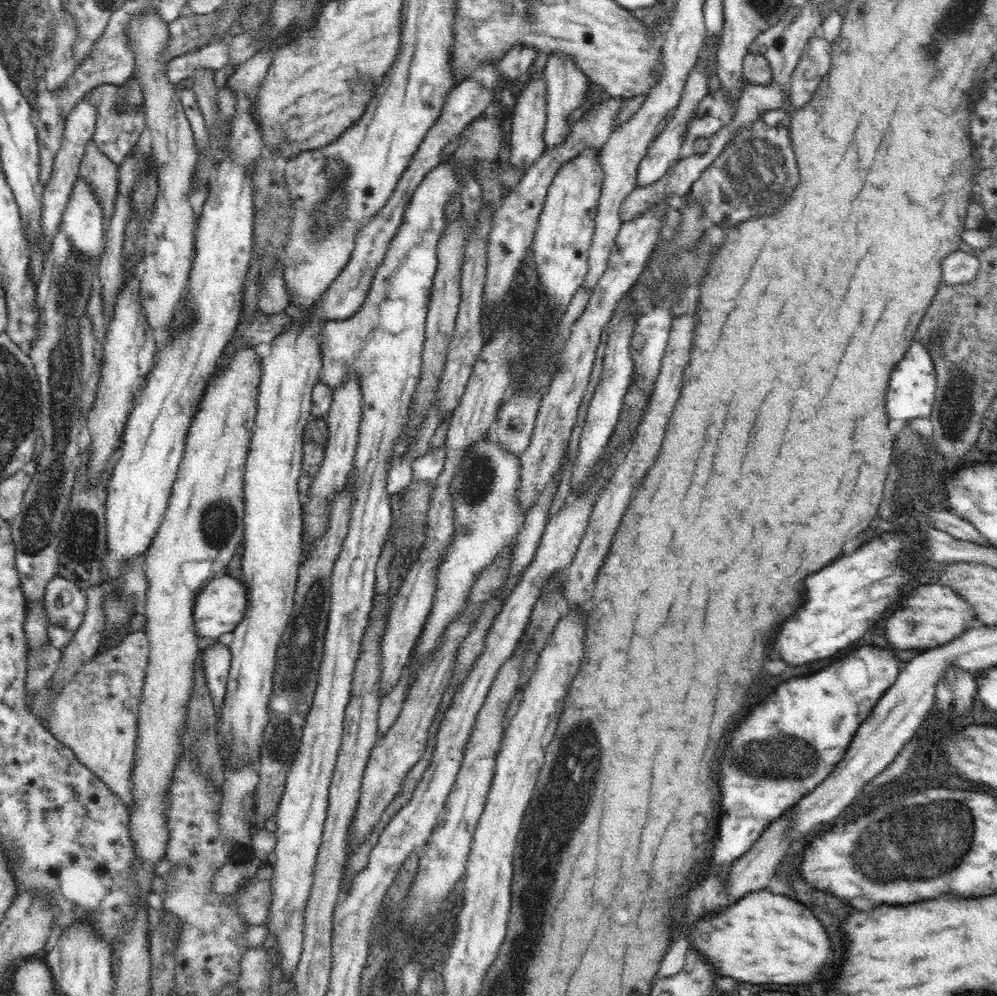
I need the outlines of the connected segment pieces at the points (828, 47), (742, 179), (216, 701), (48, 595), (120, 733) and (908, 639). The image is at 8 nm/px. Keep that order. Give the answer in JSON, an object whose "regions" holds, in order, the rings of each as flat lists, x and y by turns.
{"regions":[[[820,31,809,38,808,50,803,52,800,64,791,76,789,98,795,108,804,108,812,100,818,84,830,70,832,48,832,43]],[[782,108,766,110,749,129,740,128,722,154,716,156,701,177,693,182,686,197,690,195,690,201,696,201,698,207,704,209,707,221,732,229,735,224,750,217,775,213,784,204,784,200,788,200,798,180,798,166,789,135,790,119,789,113]],[[216,639,214,644,201,651,200,656,204,665,204,677,206,677,206,684,212,697,214,710,217,717,220,718,231,665,231,650,228,645]],[[59,575,48,582,43,605,50,624,75,632,84,620,87,605,87,597,80,591,75,582]],[[138,630,128,633,120,644,105,651,96,653,91,659,84,661,74,676,63,684,55,693,48,686,41,688,31,696,33,712,47,724,47,729,60,741,68,746,80,763,84,764,96,777,108,785,108,788,122,800,128,811,135,808,135,799,132,795,132,774,135,766,135,751,137,744,138,708,140,696,144,688,144,678,150,656,150,645,145,631]],[[922,584,920,588,914,588,908,593,910,596,906,596,888,618,888,626,886,626,888,642,894,648,908,650,908,648,944,646,948,642,952,642,954,638,958,638,964,630,969,628,968,618,975,617,968,601,948,586]]]}

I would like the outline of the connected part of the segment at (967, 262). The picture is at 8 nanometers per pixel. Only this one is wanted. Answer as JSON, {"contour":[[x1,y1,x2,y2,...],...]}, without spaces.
{"contour":[[952,252,942,262,942,284,964,285,972,283,980,270,980,261,966,252]]}

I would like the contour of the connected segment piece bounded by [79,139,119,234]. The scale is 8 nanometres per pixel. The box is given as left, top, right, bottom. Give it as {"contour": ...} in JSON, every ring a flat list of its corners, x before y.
{"contour":[[90,139,85,146,79,176,92,187,94,199,98,199,104,215,104,234,110,226,115,209,116,195,118,194,119,166,108,159]]}

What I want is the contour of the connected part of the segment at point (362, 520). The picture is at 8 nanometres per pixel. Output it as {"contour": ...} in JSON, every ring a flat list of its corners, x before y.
{"contour":[[440,163,433,168,424,180,414,190,413,197,403,212,403,221,397,233,389,242,388,252,378,268,366,300,360,310,347,320,328,320,324,324,324,332,319,336,319,345,322,355,320,380,328,385,333,392,338,390,339,384,348,376,358,376,358,383,363,393,363,417,359,426,359,437,356,445,354,466,356,478,350,490,352,510,350,510,349,529,344,539,340,554,337,556,331,572,331,605,327,620,327,629,324,637,324,650,320,663,318,684,314,695,313,705,306,717,300,752,296,756,294,766,288,772,285,780,285,791,280,800,274,817,277,828,274,832,276,846,274,854,276,861,272,864,272,904,268,910,266,925,268,934,275,936,281,959,279,965,283,980,292,977,300,960,303,943,303,920,305,908,313,884,314,867,317,854,323,837,324,821,329,804,329,786,333,771,340,753,341,739,345,710,352,692,352,680,360,644,364,638,364,630,368,626,368,616,372,610,375,596,374,583,376,580,376,562,382,547,387,542,392,522,392,505,387,491,389,470,395,460,393,444,399,439,402,427,409,420,409,410,421,374,423,344,425,341,425,324,429,306,426,299,431,294,433,280,438,269,438,240,446,228,444,206,452,200,450,196,458,196,458,179,456,179,456,165]]}

